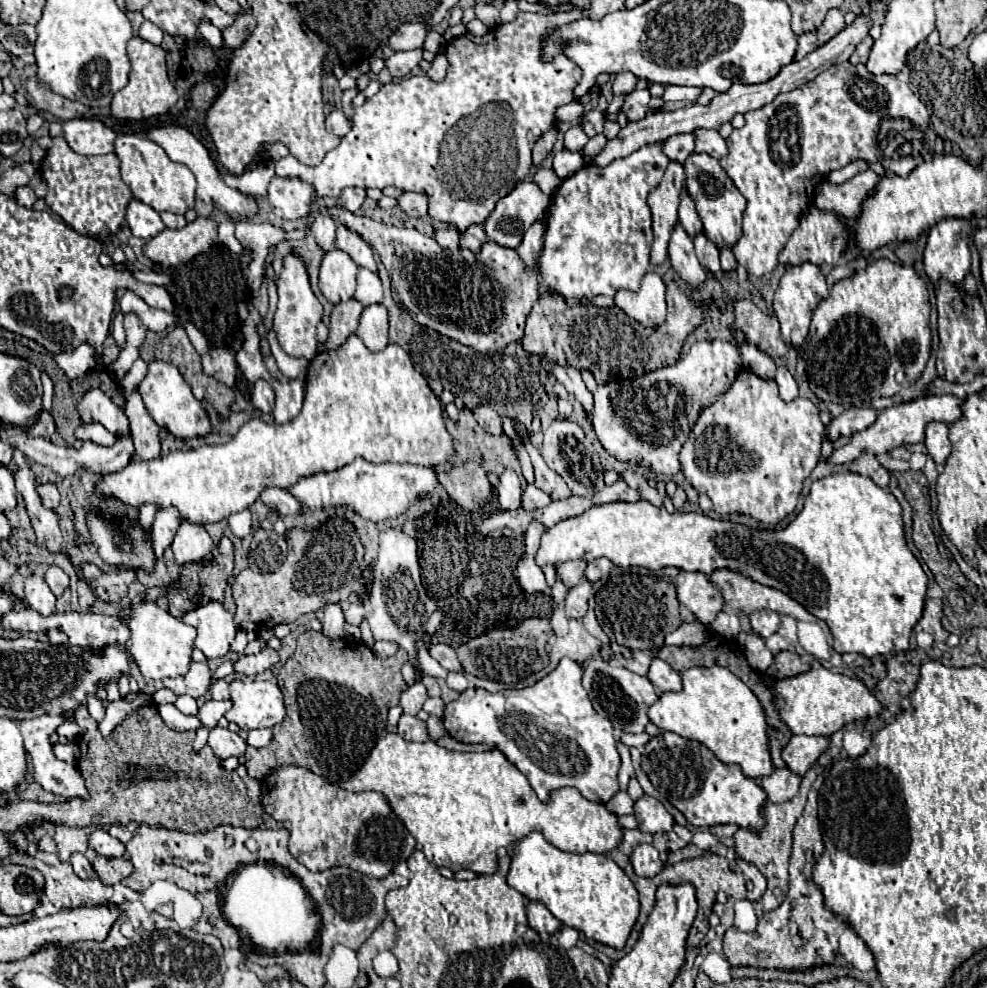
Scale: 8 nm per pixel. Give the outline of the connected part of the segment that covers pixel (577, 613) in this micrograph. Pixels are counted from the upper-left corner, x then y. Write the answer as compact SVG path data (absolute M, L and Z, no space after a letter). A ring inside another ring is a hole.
M583 578L577 586L573 586L565 600L565 614L567 618L583 618L587 612L587 600L591 596L591 582Z

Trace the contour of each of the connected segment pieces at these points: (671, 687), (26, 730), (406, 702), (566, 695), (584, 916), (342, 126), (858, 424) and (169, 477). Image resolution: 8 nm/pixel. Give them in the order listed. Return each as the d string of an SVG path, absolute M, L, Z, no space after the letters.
M655 658L649 666L647 678L657 686L659 692L677 692L681 690L681 676L661 658Z
M37 716L37 718L31 718L31 720L21 720L19 722L19 730L23 734L23 740L25 740L25 750L29 752L31 756L31 762L33 762L33 780L47 792L53 792L57 796L63 796L63 798L81 798L81 800L87 800L89 798L89 792L85 788L85 780L83 776L79 774L79 768L73 766L73 764L67 764L67 762L61 762L53 756L51 752L51 744L49 744L49 736L55 732L55 728L63 724L63 718L61 716Z
M415 682L413 686L409 686L403 694L401 694L401 706L405 714L417 714L423 706L423 702L427 700L427 690L421 682Z
M563 658L563 660L557 664L557 668L555 668L553 672L549 672L545 678L541 678L539 682L535 682L535 684L529 686L529 688L521 688L521 690L517 690L517 688L507 688L507 690L499 690L499 692L495 692L495 694L493 694L493 692L487 692L487 690L483 690L483 688L467 688L467 690L461 692L461 696L459 696L457 700L453 700L453 702L449 702L449 704L445 706L443 726L445 726L445 730L449 732L449 736L453 736L453 738L459 740L459 742L497 746L497 748L507 756L507 760L509 760L511 764L515 764L517 770L519 770L521 774L527 776L529 784L533 786L533 790L537 792L537 796L539 796L541 802L549 802L551 792L553 792L553 790L559 790L559 788L565 788L565 786L577 788L577 790L581 792L581 796L585 796L585 798L591 800L591 802L607 802L611 796L615 796L615 794L619 792L617 772L619 772L621 760L619 760L619 752L617 752L617 748L615 748L613 726L611 726L611 722L609 722L607 718L601 718L601 716L593 710L593 704L591 704L591 700L589 700L585 688L581 686L581 674L583 674L583 672L581 672L581 666L579 666L575 660Z
M541 832L521 838L513 848L507 884L525 898L543 902L561 924L577 928L587 938L613 948L625 946L639 914L637 890L611 858L595 852L577 854L559 850Z
M339 108L331 110L331 114L327 116L327 130L333 132L333 134L337 134L337 136L345 136L351 130L351 126L349 126L343 110L339 110Z
M849 408L841 416L833 418L831 424L827 426L827 436L829 440L837 440L839 436L849 438L855 432L861 432L869 428L877 418L875 408Z
M351 336L339 348L319 352L311 360L303 412L293 422L281 426L253 418L227 444L171 452L165 458L147 462L131 462L119 472L101 476L93 492L99 498L117 498L123 504L133 504L135 508L141 508L143 504L155 504L157 508L173 506L179 510L181 520L205 526L249 508L265 486L287 490L301 478L339 470L345 464L351 464L355 458L365 458L371 464L409 462L421 466L439 466L445 464L451 454L453 446L451 436L445 430L441 404L427 386L425 378L415 372L409 354L397 344L389 344L381 352L371 352L357 336Z

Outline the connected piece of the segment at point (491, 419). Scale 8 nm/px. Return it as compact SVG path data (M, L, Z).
M479 404L479 406L475 406L471 412L473 412L477 424L479 424L483 430L487 430L489 434L495 434L495 436L501 436L501 434L503 434L501 418L499 418L499 414L497 414L491 406Z

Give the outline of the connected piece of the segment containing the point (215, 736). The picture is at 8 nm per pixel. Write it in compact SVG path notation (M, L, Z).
M215 726L209 732L209 746L213 748L213 752L219 758L241 756L241 754L245 754L245 748L247 748L247 744L241 740L239 734L233 734L231 730L221 728L221 726Z

